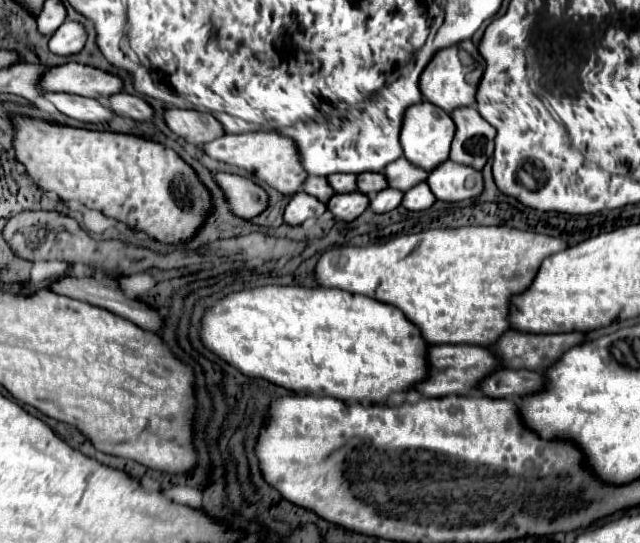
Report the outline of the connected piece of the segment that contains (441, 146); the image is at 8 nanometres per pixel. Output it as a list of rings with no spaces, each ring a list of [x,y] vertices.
[[[423,101],[419,105],[411,105],[405,111],[405,119],[403,119],[403,127],[401,127],[401,147],[403,147],[403,155],[409,163],[413,163],[415,167],[423,169],[423,171],[433,171],[439,163],[449,159],[449,145],[455,133],[455,123],[449,119],[449,115]]]

